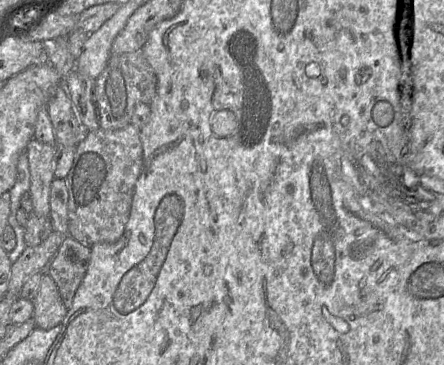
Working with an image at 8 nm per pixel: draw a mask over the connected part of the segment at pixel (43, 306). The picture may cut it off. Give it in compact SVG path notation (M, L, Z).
M48 273L43 274L39 291L32 302L32 318L36 327L49 330L62 324L68 309L62 301L56 283Z

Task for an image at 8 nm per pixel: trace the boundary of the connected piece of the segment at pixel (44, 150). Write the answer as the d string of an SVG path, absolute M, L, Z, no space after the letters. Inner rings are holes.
M33 138L25 150L30 171L30 189L34 213L40 217L50 215L50 187L54 179L53 157L55 146Z

